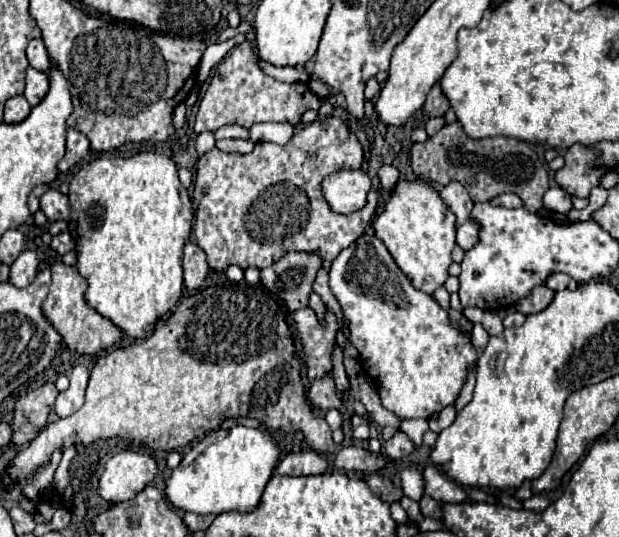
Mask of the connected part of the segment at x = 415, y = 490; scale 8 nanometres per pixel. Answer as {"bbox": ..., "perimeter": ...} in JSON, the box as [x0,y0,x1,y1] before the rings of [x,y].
{"bbox":[400,467,424,501],"perimeter":[[[408,467],[408,469],[402,471],[400,481],[402,481],[404,495],[414,499],[414,501],[420,501],[420,497],[424,495],[424,479],[422,479],[422,475],[414,467]]]}

